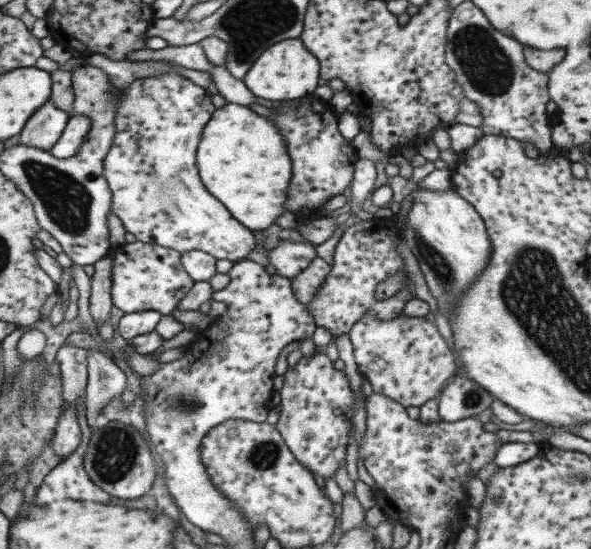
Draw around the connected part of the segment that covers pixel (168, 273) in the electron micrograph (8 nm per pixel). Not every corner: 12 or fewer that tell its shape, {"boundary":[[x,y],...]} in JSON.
{"boundary":[[114,249],[112,304],[169,315],[195,281],[181,252]]}

